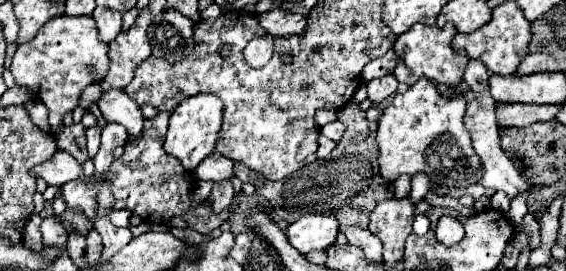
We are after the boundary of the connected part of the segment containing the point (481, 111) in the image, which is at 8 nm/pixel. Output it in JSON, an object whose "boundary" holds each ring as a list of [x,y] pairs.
{"boundary":[[[469,61],[463,73],[463,79],[467,81],[469,89],[473,91],[473,99],[469,99],[467,103],[467,111],[465,111],[465,127],[471,133],[473,139],[473,149],[479,155],[483,167],[485,167],[485,177],[483,177],[483,185],[485,187],[493,187],[499,191],[505,191],[509,199],[515,199],[521,193],[531,195],[533,187],[529,187],[529,183],[525,183],[525,177],[521,177],[521,173],[517,171],[517,167],[513,165],[513,161],[503,153],[501,145],[499,145],[499,131],[497,131],[497,117],[495,117],[495,101],[489,93],[489,69],[481,63],[481,61]]]}

